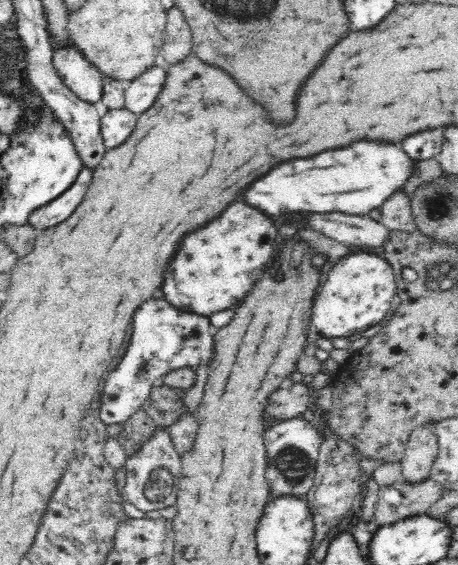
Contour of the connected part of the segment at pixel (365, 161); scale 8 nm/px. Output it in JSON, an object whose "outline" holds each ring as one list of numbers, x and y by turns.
{"outline":[[358,141,346,149,324,151,314,155,312,159,294,159,288,163,278,165,274,171,258,179,254,187,244,191,246,203,270,213,270,215,285,215,296,211,311,211,312,213,326,213,340,211,348,215,368,214,372,209,378,209,397,189,402,188,408,177,412,177,416,169,416,159,410,159,403,149,398,149,392,143,374,143,374,141]]}

